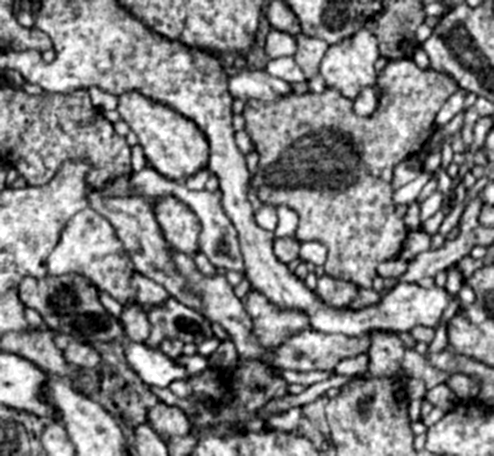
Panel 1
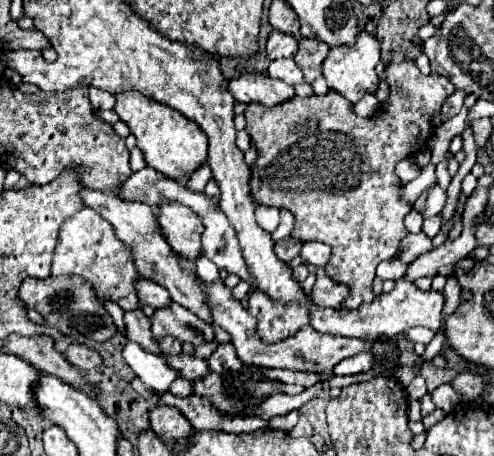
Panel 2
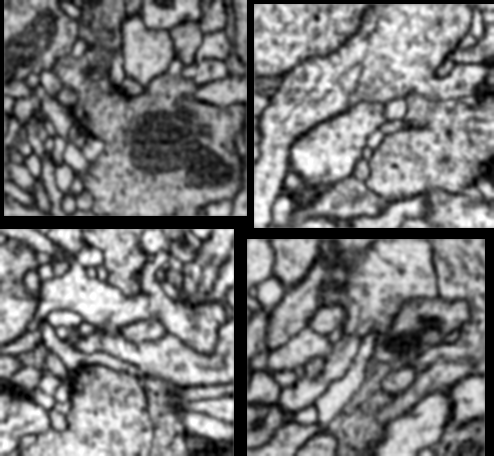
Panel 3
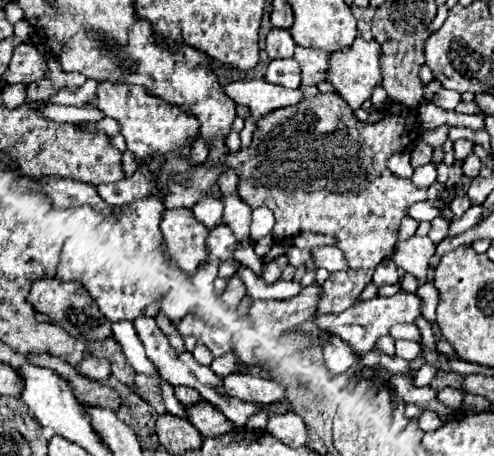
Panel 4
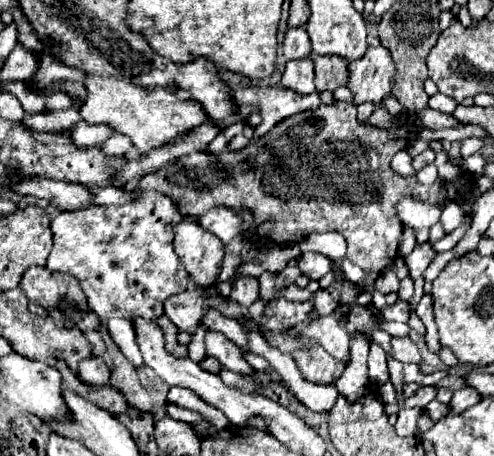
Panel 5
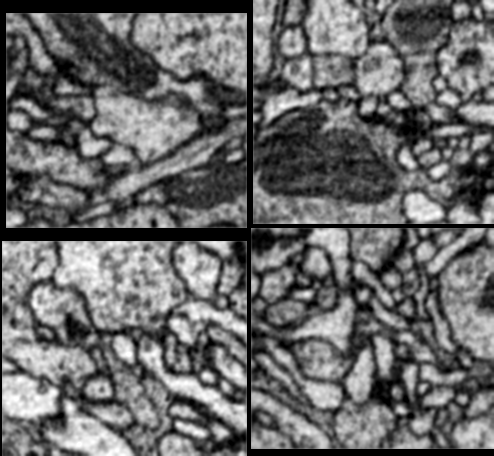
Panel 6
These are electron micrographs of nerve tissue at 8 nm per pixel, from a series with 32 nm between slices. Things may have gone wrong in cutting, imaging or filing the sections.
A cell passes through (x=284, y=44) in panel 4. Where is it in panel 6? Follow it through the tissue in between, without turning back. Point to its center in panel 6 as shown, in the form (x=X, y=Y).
(x=293, y=43)

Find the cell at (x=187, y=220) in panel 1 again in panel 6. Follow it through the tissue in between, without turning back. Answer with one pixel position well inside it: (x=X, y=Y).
(x=200, y=270)

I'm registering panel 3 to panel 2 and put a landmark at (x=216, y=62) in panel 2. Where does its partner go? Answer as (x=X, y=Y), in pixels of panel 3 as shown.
(x=282, y=78)

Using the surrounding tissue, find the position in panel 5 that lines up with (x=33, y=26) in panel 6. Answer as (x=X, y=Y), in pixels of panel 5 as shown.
(x=19, y=6)

